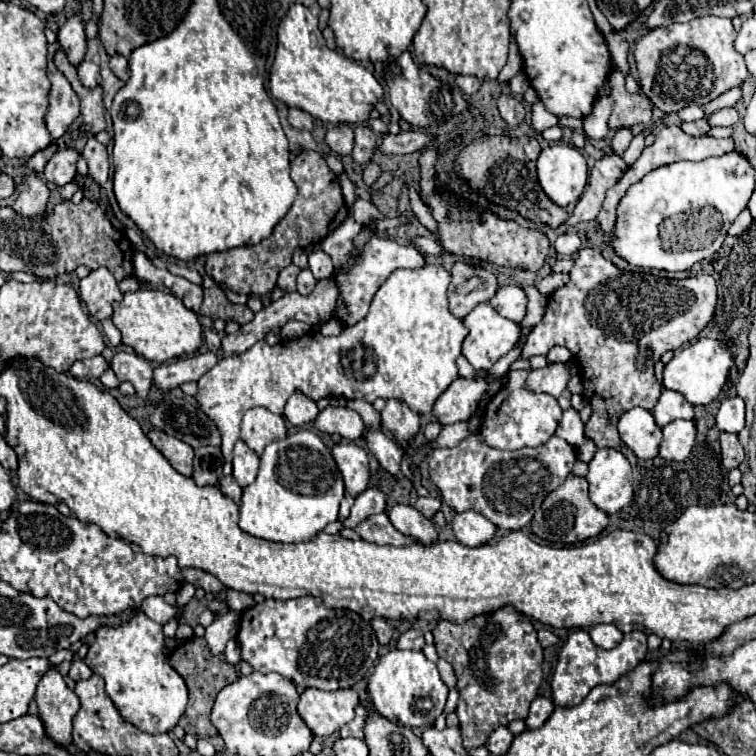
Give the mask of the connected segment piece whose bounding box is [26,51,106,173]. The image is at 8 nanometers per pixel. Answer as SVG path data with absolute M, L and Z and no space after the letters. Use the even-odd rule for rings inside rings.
M58 51L54 57L56 67L64 73L64 77L70 81L72 89L76 91L76 95L80 97L80 117L68 127L68 131L60 137L60 141L48 145L46 149L38 151L34 157L30 157L26 161L26 167L30 167L32 171L42 173L44 165L48 163L48 159L62 147L72 147L78 153L84 149L86 141L96 135L98 131L104 129L104 103L102 103L102 87L94 87L94 89L86 89L80 79L78 79L78 71L74 65L70 65L66 53ZM36 165L36 167L34 167Z

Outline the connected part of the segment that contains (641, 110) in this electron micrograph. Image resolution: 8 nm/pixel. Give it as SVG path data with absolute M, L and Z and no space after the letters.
M616 69L610 73L610 87L612 87L610 97L614 103L614 109L608 119L608 127L612 131L622 129L622 127L630 129L632 125L638 125L638 123L650 125L650 121L652 121L650 101L644 95L628 93L624 89L624 75Z

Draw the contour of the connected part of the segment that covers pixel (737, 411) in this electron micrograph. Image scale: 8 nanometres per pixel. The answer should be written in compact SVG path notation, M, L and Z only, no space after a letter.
M740 397L726 399L716 415L716 425L726 433L740 433L744 429L744 401Z

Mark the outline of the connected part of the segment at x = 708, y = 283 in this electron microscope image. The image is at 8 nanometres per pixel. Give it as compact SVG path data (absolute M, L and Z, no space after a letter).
M586 247L578 251L576 263L570 271L570 281L548 297L546 315L542 323L538 323L536 329L528 335L526 345L522 349L522 359L528 359L532 355L548 355L548 351L556 345L566 347L572 353L572 357L576 357L582 369L582 385L586 389L584 397L592 407L592 415L586 423L584 435L592 439L598 449L610 449L610 447L620 449L622 441L618 437L616 423L622 417L622 413L630 411L632 407L642 407L646 411L652 411L652 407L660 397L662 385L654 377L654 363L668 349L678 349L690 343L694 337L698 337L698 333L712 319L714 307L716 307L716 281L710 275L670 281L670 279L658 279L652 273L622 271L612 261L602 257L602 253L598 253L592 247Z

